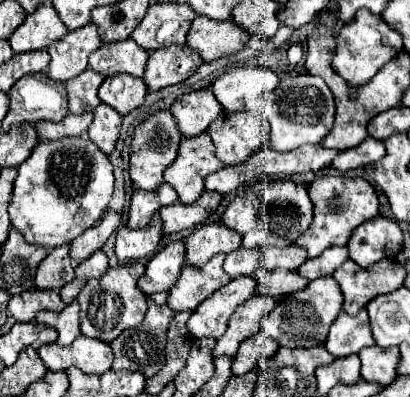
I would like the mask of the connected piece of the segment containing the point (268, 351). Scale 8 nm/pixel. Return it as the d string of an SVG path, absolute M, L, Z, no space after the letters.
M259 331L255 333L253 337L245 339L241 345L239 345L239 351L233 359L233 365L231 365L231 371L233 375L245 375L249 373L259 359L263 357L273 357L273 353L277 353L279 345L277 341L273 341L267 333Z

